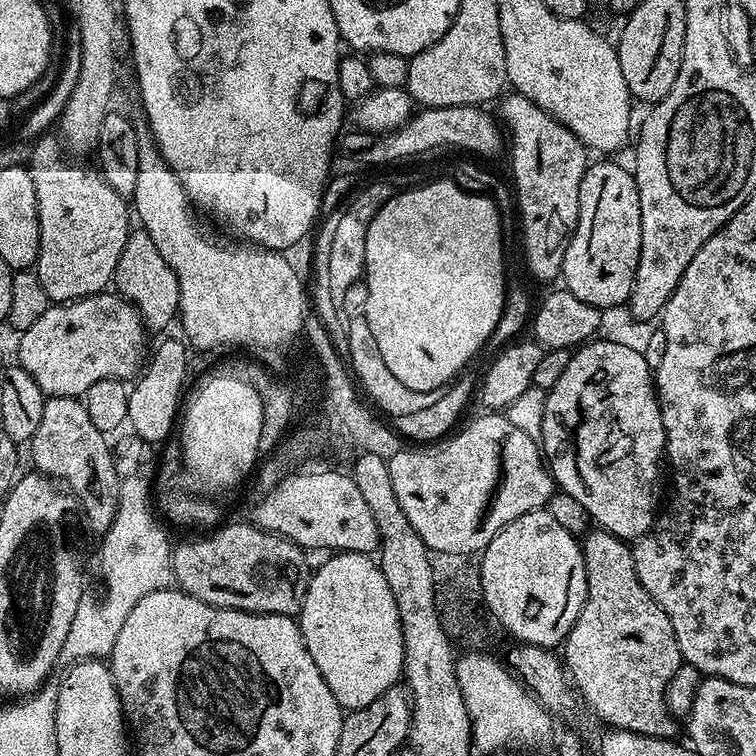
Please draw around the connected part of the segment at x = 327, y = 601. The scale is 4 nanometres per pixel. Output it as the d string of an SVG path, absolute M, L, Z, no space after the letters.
M337 552L327 558L329 560L317 572L315 569L308 581L308 589L298 613L300 633L306 642L306 650L310 650L310 658L314 658L314 666L318 666L322 678L326 678L326 686L330 686L330 694L334 694L334 698L340 703L340 707L345 710L365 708L370 706L370 702L374 702L374 698L386 694L386 690L394 687L397 681L401 679L404 670L404 639L402 638L402 626L398 616L398 602L394 602L394 594L390 592L390 585L386 582L379 563L371 555L363 552Z

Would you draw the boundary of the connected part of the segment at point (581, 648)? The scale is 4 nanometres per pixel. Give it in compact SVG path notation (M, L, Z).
M592 530L583 537L582 547L588 587L586 602L562 645L564 667L579 699L583 703L585 700L589 710L609 729L621 728L643 736L675 737L678 720L668 711L664 698L666 682L674 678L674 670L682 663L674 626L670 626L666 610L662 610L662 606L646 594L646 586L638 582L632 549L625 541L609 532Z

